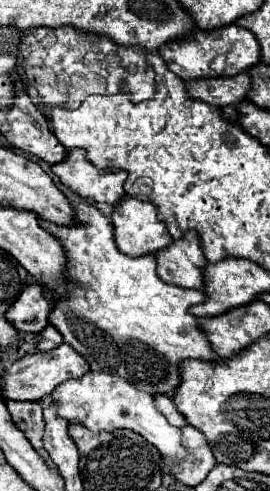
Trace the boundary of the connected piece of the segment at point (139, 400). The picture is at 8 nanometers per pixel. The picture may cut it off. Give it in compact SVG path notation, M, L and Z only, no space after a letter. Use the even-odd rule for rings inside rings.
M87 372L77 380L67 380L55 388L51 394L53 402L57 404L57 414L69 422L81 422L91 432L111 432L115 428L127 428L141 434L147 442L159 448L165 460L169 462L185 462L185 446L181 446L181 430L171 426L167 418L157 410L155 398L133 388L121 376L115 374L101 374L101 372Z

